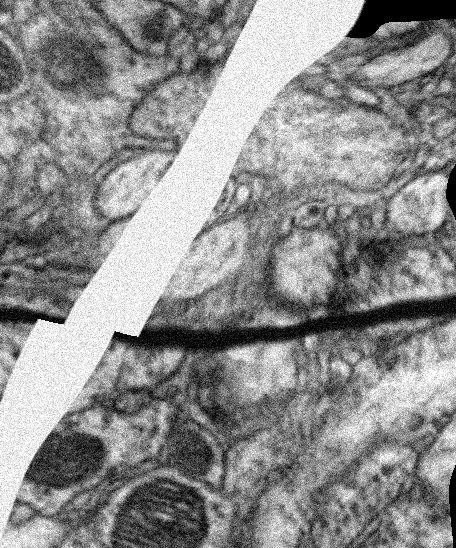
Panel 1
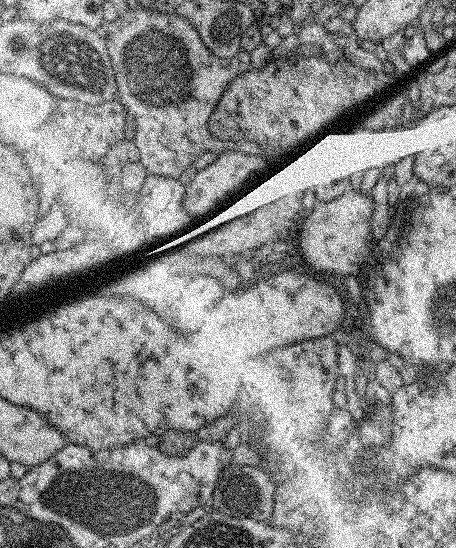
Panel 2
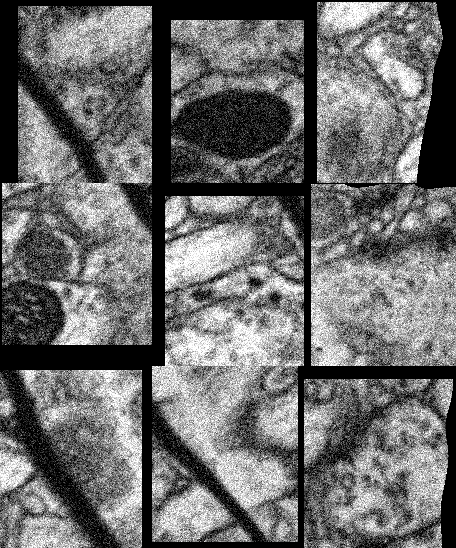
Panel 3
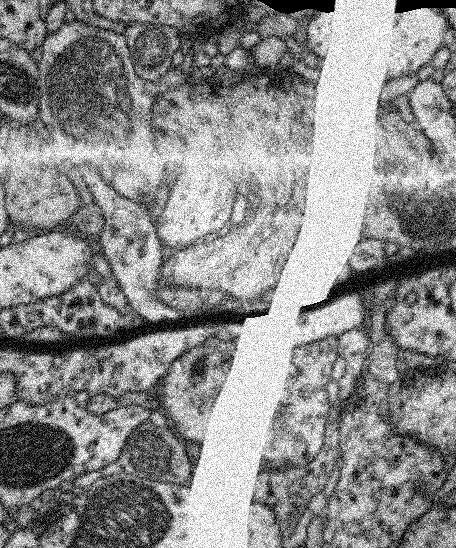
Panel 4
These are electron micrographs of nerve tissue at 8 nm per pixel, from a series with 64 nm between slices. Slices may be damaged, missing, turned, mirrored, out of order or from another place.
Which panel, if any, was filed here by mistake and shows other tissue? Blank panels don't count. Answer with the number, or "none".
none

